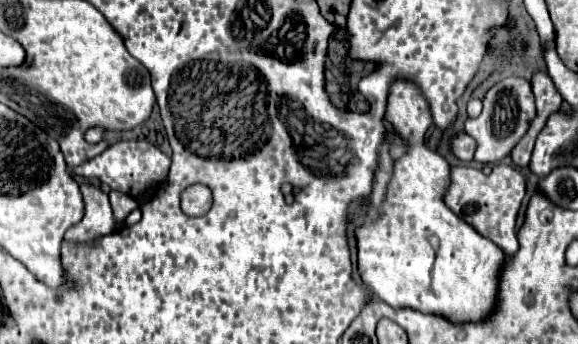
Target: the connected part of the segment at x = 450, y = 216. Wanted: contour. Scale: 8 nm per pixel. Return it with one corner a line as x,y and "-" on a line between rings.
398,81
390,87
386,119
408,139
410,151
394,161
392,181
382,205
384,213
356,229
360,277
380,301
392,307
412,307
458,325
480,323
498,305
498,281
508,255
444,203
450,163
422,143
432,119
428,103
410,81

